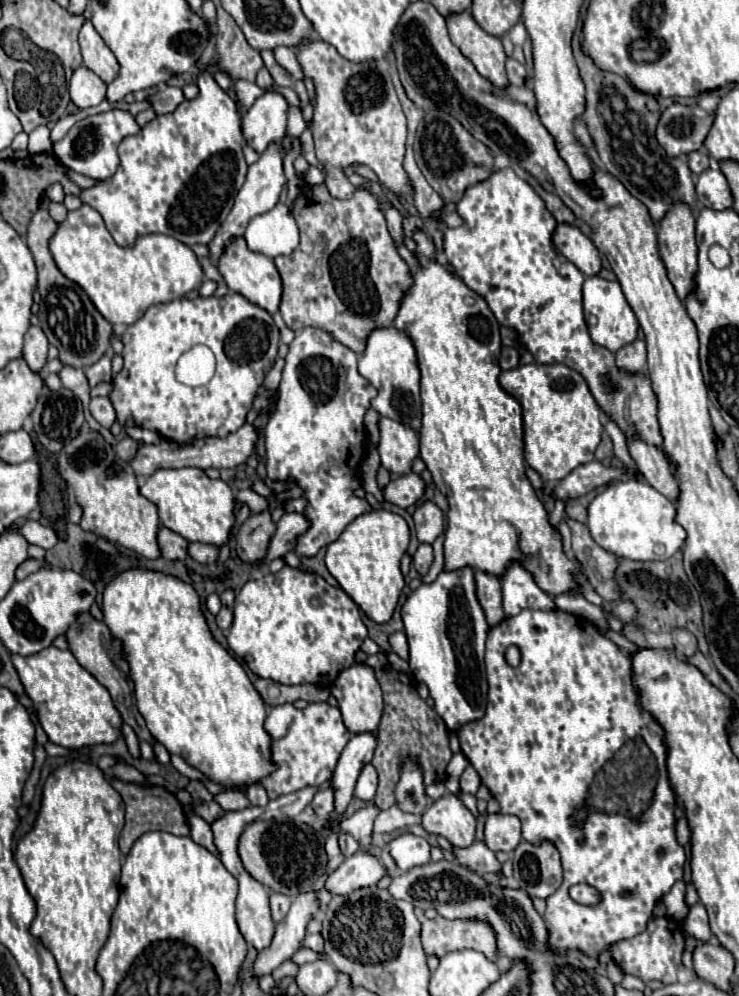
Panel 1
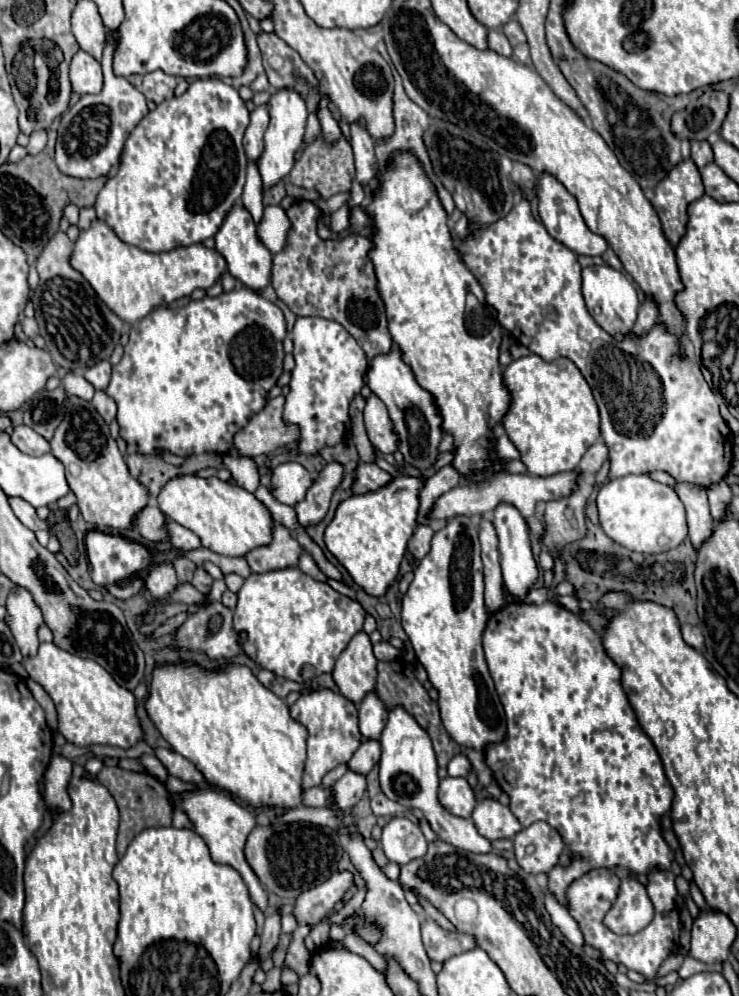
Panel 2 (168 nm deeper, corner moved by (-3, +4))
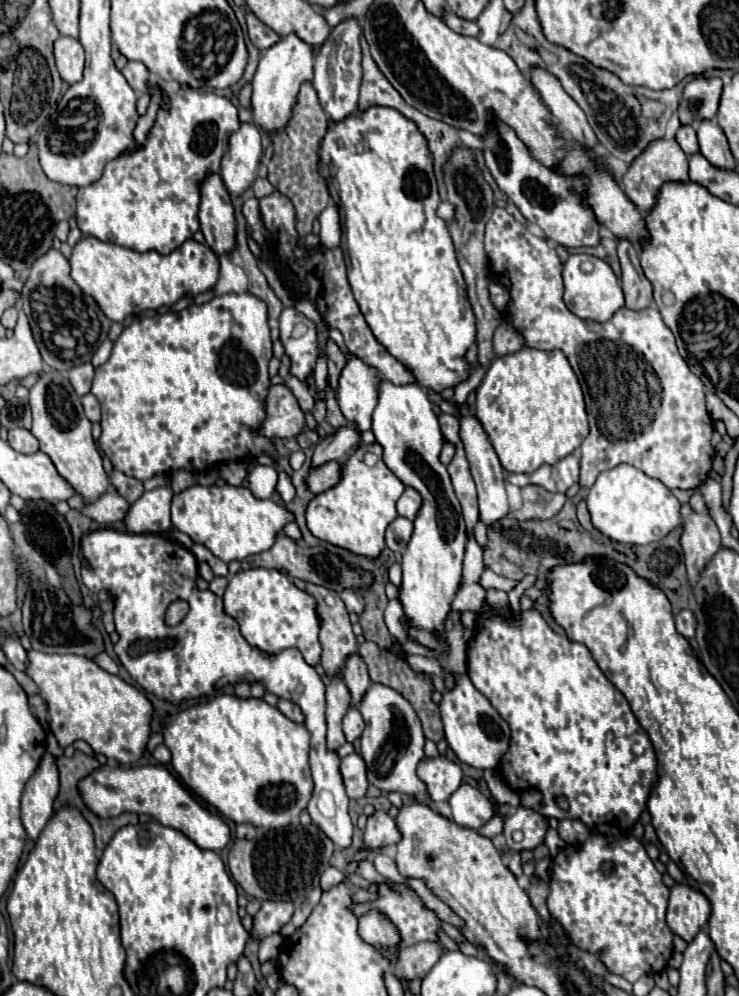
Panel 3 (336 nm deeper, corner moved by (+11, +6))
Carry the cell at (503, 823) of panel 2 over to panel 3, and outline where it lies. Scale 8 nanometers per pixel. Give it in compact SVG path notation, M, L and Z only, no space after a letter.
M461 783L461 787L449 797L449 805L453 819L469 829L479 829L493 817L491 801L469 783Z

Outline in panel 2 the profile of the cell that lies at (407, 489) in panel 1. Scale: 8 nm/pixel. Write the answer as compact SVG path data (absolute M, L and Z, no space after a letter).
M359 463L355 471L355 483L353 491L355 493L369 493L375 489L381 489L383 485L391 483L391 475L377 467L375 463Z

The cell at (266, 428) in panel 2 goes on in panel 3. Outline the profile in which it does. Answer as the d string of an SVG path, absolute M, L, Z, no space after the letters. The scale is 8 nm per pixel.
M273 385L267 395L267 419L261 435L269 439L295 437L305 427L305 411L299 407L293 391L287 385Z

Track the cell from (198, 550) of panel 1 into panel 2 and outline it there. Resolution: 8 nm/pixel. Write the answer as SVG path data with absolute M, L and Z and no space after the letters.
M169 521L169 535L171 535L173 547L177 547L177 549L181 549L185 553L201 547L201 539L193 531L189 531L189 529L173 523L173 521Z

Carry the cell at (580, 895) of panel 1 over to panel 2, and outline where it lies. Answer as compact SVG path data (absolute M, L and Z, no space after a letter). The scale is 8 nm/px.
M593 869L587 875L583 875L581 879L577 879L575 883L571 883L571 887L567 889L569 913L579 923L587 945L599 949L603 953L603 957L611 959L613 963L621 963L627 969L633 969L633 971L645 975L647 979L653 979L657 975L661 963L673 953L673 949L679 943L679 911L675 905L675 895L677 895L675 875L671 871L649 873L647 893L649 893L649 899L655 907L655 917L643 931L639 931L635 935L617 935L603 925L605 907L613 905L617 891L619 891L619 879L611 871Z

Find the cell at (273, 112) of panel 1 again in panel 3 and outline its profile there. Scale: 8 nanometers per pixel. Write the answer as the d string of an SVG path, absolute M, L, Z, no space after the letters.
M243 123L229 139L229 151L221 159L221 179L227 191L241 197L257 177L261 159L261 133L253 123Z

